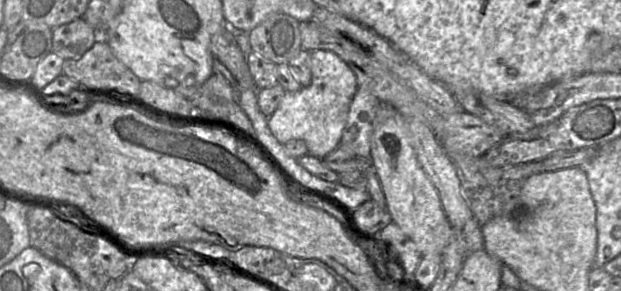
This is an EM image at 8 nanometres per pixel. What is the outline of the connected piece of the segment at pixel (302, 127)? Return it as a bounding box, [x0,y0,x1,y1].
[268,50,358,159]

